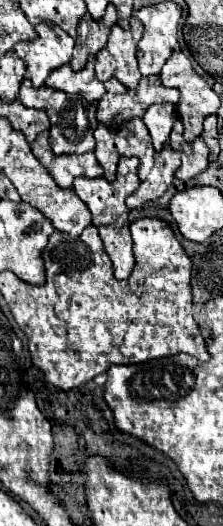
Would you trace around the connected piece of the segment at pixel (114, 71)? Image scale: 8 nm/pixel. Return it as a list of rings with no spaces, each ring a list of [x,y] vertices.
[[[132,16],[130,28],[122,30],[118,24],[112,26],[108,44],[96,54],[96,76],[106,82],[108,78],[118,78],[124,86],[136,88],[142,74],[138,74],[136,44],[142,38],[142,22]]]

